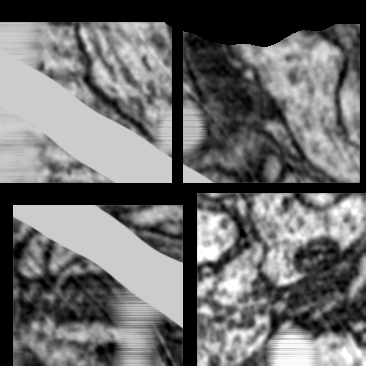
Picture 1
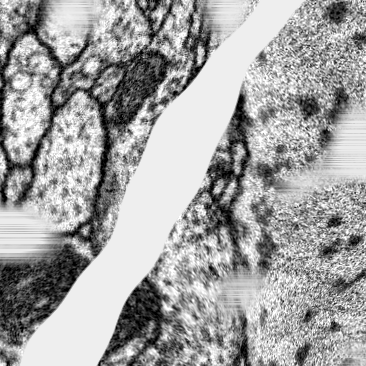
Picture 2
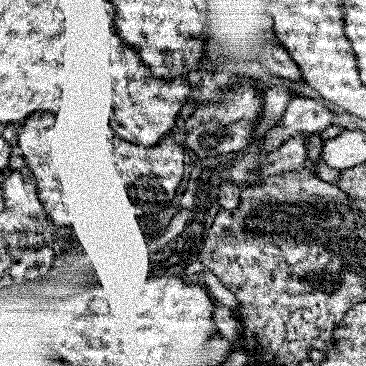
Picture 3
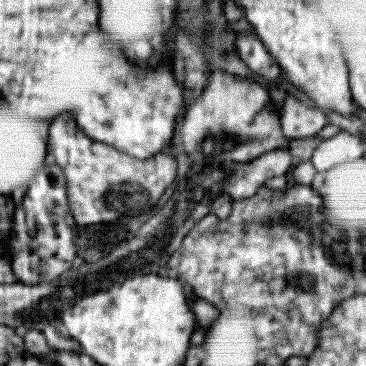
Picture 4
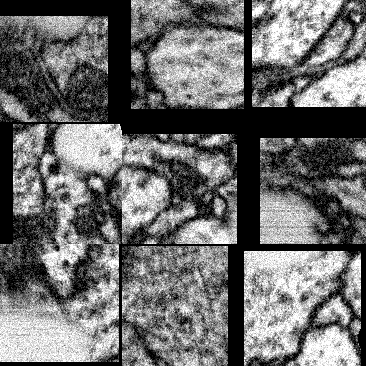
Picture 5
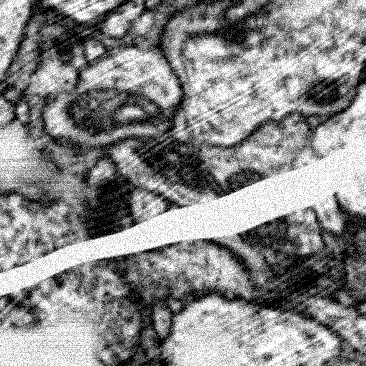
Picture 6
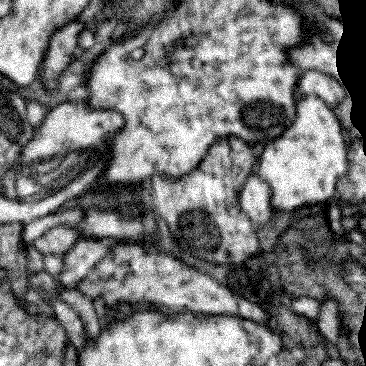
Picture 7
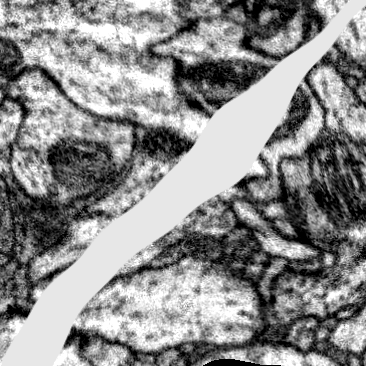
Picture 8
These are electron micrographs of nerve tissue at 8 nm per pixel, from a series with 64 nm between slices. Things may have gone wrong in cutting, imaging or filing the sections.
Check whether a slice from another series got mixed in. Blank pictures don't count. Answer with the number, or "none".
2

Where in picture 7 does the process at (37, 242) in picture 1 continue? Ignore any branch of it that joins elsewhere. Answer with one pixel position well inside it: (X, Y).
(87, 250)

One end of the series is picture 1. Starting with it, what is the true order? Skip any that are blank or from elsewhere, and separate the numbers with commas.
1, 3, 4, 5, 6, 7, 8

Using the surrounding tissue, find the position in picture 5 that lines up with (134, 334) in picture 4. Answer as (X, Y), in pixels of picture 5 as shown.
(220, 74)

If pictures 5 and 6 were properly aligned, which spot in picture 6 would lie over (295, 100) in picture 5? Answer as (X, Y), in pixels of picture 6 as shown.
(89, 74)

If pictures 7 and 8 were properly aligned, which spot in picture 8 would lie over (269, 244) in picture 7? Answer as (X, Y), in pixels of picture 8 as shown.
(3, 179)

